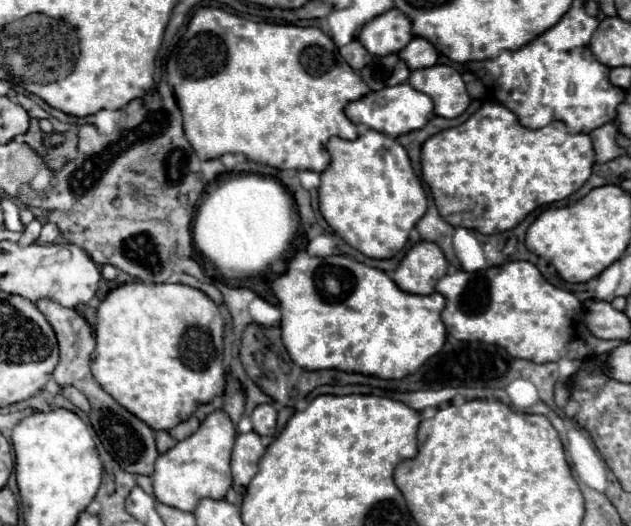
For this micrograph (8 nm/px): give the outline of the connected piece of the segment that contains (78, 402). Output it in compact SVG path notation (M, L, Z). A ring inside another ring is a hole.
M65 387L61 393L63 393L63 397L67 397L77 409L81 409L83 413L89 413L89 411L91 411L91 405L89 405L87 397L85 397L81 391L77 391L75 387Z

